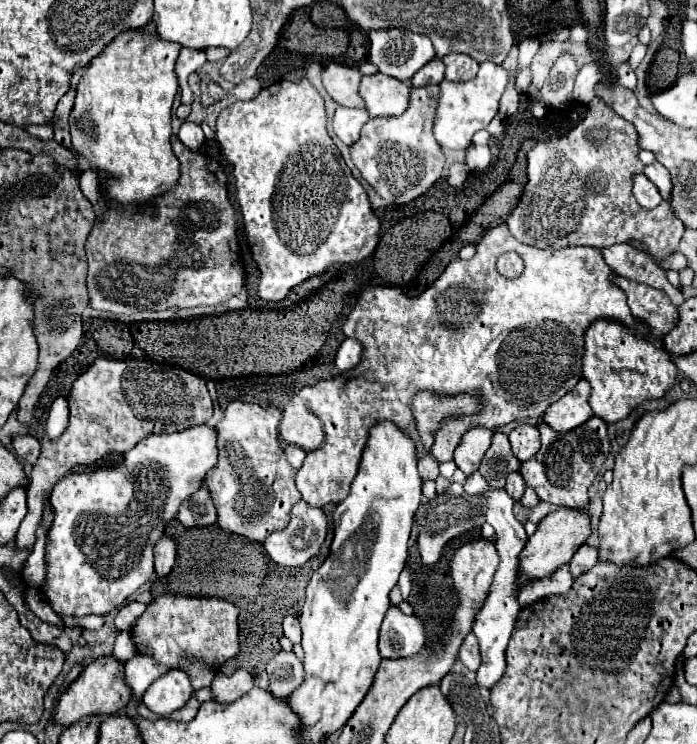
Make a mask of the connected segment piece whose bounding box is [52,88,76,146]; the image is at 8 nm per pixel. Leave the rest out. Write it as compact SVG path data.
M70 88L58 102L58 108L56 108L56 114L54 114L54 140L62 146L70 146L70 112L72 112L72 104L76 100L76 90Z

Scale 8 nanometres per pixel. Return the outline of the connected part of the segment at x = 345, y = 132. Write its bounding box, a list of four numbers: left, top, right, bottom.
[332,106,368,144]

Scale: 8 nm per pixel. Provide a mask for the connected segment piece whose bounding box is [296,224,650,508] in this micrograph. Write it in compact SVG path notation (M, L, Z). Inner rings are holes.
M498 224L478 242L476 256L472 260L458 258L450 262L444 274L420 296L408 296L400 288L392 286L366 286L364 292L358 294L356 304L342 326L345 336L356 338L364 348L360 364L336 378L306 386L300 392L300 396L306 398L310 412L314 412L314 416L318 416L324 426L322 446L308 452L302 468L296 470L296 488L300 490L302 500L310 506L322 508L326 504L338 504L348 496L350 484L362 460L364 446L368 442L370 426L374 424L396 424L404 434L410 436L410 440L416 442L418 460L430 454L436 458L436 462L446 462L452 460L454 448L458 446L462 434L472 426L486 426L494 430L518 418L542 416L552 402L560 400L582 378L580 366L584 352L584 332L590 324L600 318L608 318L634 330L640 338L650 334L650 326L632 316L626 304L626 294L612 282L616 276L618 274L602 258L600 248L570 246L560 250L538 250L518 242L508 232L506 224ZM510 250L524 258L526 270L518 278L506 278L496 270L498 256ZM418 390L426 390L438 396L478 394L482 410L462 418L446 418L444 424L436 430L434 444L430 450L426 450L412 416L412 400Z

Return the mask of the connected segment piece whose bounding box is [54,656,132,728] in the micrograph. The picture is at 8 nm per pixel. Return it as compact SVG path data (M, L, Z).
M114 656L98 658L92 664L88 664L86 670L66 688L66 692L62 692L60 700L56 702L54 722L60 724L62 728L66 728L86 716L102 716L104 718L104 716L116 714L120 708L124 708L128 704L128 700L132 698L132 692L124 684L122 668L124 668L124 664L118 662Z

